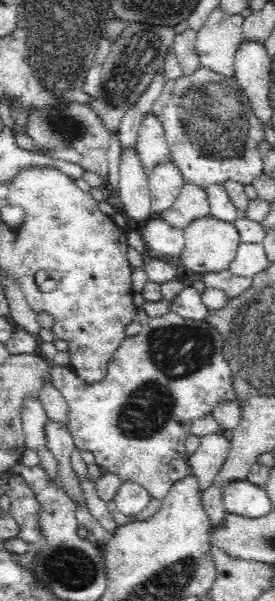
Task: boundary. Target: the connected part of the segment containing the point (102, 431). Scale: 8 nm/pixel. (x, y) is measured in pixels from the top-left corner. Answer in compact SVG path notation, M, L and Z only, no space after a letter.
M172 313L150 318L148 323L141 325L141 331L137 335L126 337L126 339L122 340L122 343L114 350L111 360L107 363L107 374L102 378L102 381L94 383L94 385L87 386L83 384L69 366L65 367L53 364L51 372L56 388L60 390L60 393L66 400L66 406L68 406L65 423L73 437L75 447L78 447L80 450L82 449L82 451L84 449L92 451L95 464L103 472L107 471L115 475L122 483L128 481L137 483L145 487L152 498L159 500L164 499L168 495L169 489L173 485L173 481L168 475L170 462L173 459L186 458L188 456L184 444L186 443L186 437L191 434L191 427L194 425L194 422L212 415L218 407L225 404L239 404L238 394L236 394L236 388L234 388L234 374L232 373L232 369L230 369L230 364L226 361L224 340L218 328L206 323L205 319L182 319Z

